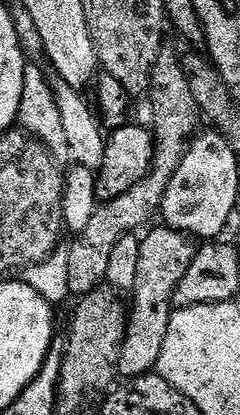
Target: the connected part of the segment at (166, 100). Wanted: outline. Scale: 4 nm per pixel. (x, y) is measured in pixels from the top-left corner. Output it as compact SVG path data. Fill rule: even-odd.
M162 48L159 52L149 78L147 96L155 112L154 124L151 127L153 166L147 176L143 176L143 180L135 184L135 188L123 192L123 196L115 196L109 202L101 202L87 228L73 238L73 243L68 243L67 276L70 295L84 296L105 282L107 264L111 261L111 251L115 249L115 244L119 244L123 236L140 231L141 218L148 214L156 215L160 211L163 196L171 184L171 176L175 176L191 139L198 133L199 111L195 95L191 93L191 84L187 84L178 51Z

